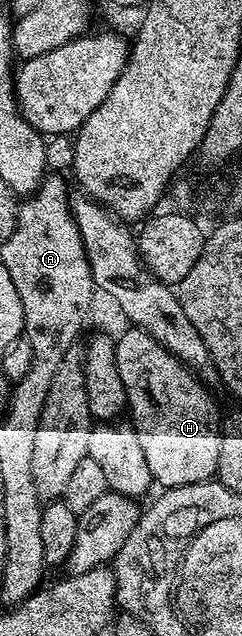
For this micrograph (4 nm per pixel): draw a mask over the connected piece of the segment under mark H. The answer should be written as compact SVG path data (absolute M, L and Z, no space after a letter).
M142 328L126 329L115 340L119 378L123 378L128 411L133 411L131 427L137 432L139 446L143 446L154 481L166 489L214 479L223 428L209 397L210 389Z

